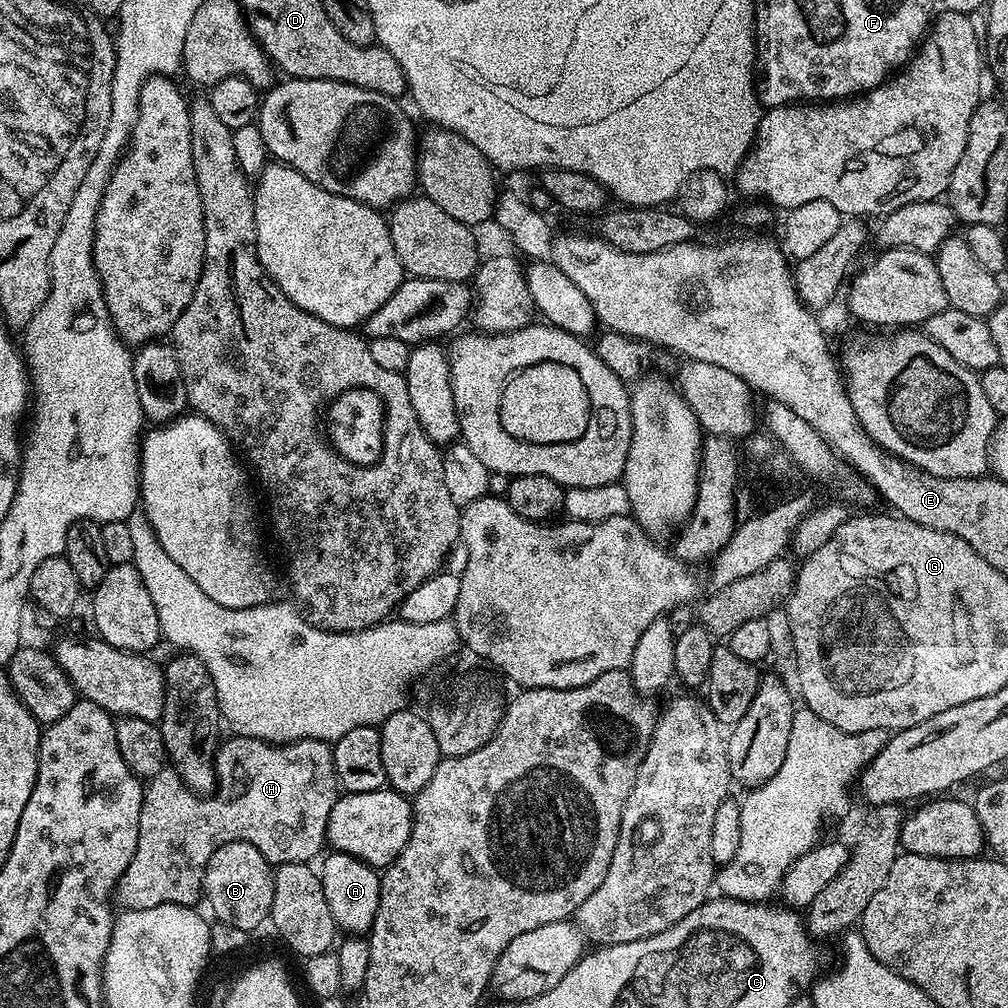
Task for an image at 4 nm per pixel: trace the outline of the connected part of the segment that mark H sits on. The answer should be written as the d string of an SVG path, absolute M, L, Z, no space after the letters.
M232 734L229 737L216 750L218 783L215 792L191 792L171 766L164 767L147 781L140 811L138 846L134 850L134 858L130 858L130 866L126 866L114 889L115 903L121 909L146 910L163 904L195 905L195 900L200 900L204 891L203 874L210 856L220 846L235 840L258 846L273 866L306 864L315 861L315 856L319 857L325 851L330 810L334 810L334 802L338 798L332 744L326 740L267 744L265 740L249 736Z

